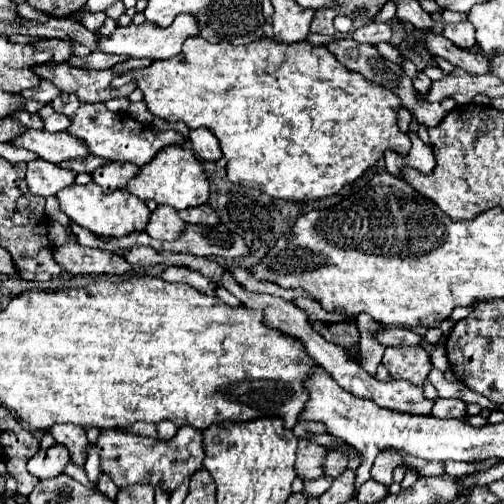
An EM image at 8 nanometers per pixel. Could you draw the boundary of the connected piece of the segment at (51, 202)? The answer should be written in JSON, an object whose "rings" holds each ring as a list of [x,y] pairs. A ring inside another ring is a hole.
{"rings":[[[50,196],[49,198],[46,198],[46,204],[45,204],[45,213],[46,216],[51,221],[58,221],[60,224],[62,224],[69,232],[71,232],[69,223],[70,219],[68,216],[63,213],[59,207],[59,202],[56,198],[56,196]]]}

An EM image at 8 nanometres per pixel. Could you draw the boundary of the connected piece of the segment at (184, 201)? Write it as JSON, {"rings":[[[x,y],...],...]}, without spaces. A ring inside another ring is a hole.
{"rings":[[[165,146],[155,154],[151,162],[141,166],[139,174],[127,182],[127,190],[141,200],[155,200],[157,204],[169,204],[175,210],[189,206],[201,206],[209,200],[209,182],[203,172],[203,164],[193,156],[191,150],[183,146]]]}

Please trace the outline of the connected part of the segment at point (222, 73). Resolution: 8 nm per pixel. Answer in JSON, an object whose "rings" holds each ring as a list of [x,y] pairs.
{"rings":[[[191,36],[185,40],[183,44],[183,52],[179,58],[171,58],[171,60],[153,60],[149,66],[141,68],[141,70],[133,70],[133,72],[125,72],[121,76],[115,76],[111,80],[111,86],[119,86],[125,84],[129,80],[135,80],[145,96],[145,104],[149,108],[149,112],[157,118],[163,118],[167,122],[185,122],[191,130],[195,128],[209,128],[217,140],[221,142],[221,150],[223,156],[227,158],[227,178],[235,184],[243,184],[249,188],[257,188],[273,198],[283,198],[283,200],[299,200],[299,202],[307,202],[307,200],[319,200],[319,198],[327,198],[337,194],[345,184],[355,182],[367,168],[371,168],[387,148],[395,150],[397,154],[407,154],[411,150],[411,140],[407,138],[407,134],[403,134],[397,126],[397,110],[401,106],[399,98],[387,90],[381,88],[373,82],[367,82],[365,78],[361,78],[361,74],[347,70],[345,66],[341,66],[337,62],[337,58],[325,48],[325,46],[315,46],[309,42],[293,42],[293,44],[281,44],[273,38],[259,38],[257,42],[251,42],[247,46],[229,46],[229,44],[209,44],[199,36]]]}

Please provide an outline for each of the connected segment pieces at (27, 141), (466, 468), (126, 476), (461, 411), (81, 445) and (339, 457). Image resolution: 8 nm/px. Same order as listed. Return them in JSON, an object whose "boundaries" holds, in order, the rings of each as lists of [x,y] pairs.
{"boundaries":[[[[25,130],[15,136],[11,144],[35,152],[39,158],[59,164],[71,158],[85,158],[89,152],[79,138],[73,138],[69,132],[47,132],[47,130]]],[[[489,460],[485,464],[467,464],[467,462],[443,462],[445,466],[445,474],[453,474],[453,476],[463,476],[463,474],[471,474],[471,472],[477,472],[477,470],[483,470],[483,468],[489,468],[497,464],[497,460]]],[[[187,424],[181,426],[177,434],[169,440],[135,436],[119,428],[103,429],[99,440],[95,442],[95,450],[99,452],[103,472],[117,484],[117,488],[129,488],[133,484],[149,484],[153,488],[161,488],[167,494],[175,492],[177,486],[183,484],[183,480],[187,480],[193,472],[197,472],[203,466],[205,458],[203,432]]],[[[437,398],[435,404],[433,404],[433,410],[431,410],[431,416],[463,420],[467,414],[465,414],[465,404],[461,400],[443,400],[443,398]]],[[[65,424],[65,426],[53,426],[51,430],[55,442],[63,444],[69,448],[71,458],[75,464],[83,466],[85,464],[85,446],[87,446],[87,438],[85,438],[85,428],[81,426],[73,426],[73,424]]],[[[329,450],[323,462],[323,472],[337,478],[341,472],[345,472],[345,468],[347,468],[347,458],[343,454],[337,454],[335,450]]]]}

